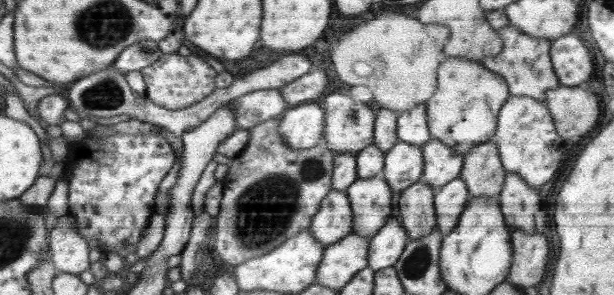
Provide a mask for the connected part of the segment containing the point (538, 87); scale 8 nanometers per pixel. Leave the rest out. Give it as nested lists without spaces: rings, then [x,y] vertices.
[[[510,24],[499,31],[499,36],[503,40],[502,50],[495,57],[486,57],[481,64],[506,80],[510,96],[525,96],[538,100],[543,98],[547,90],[560,86],[550,60],[550,39],[531,37]]]

